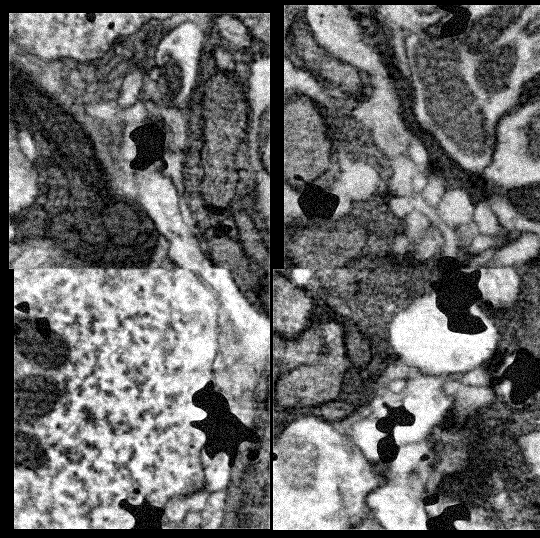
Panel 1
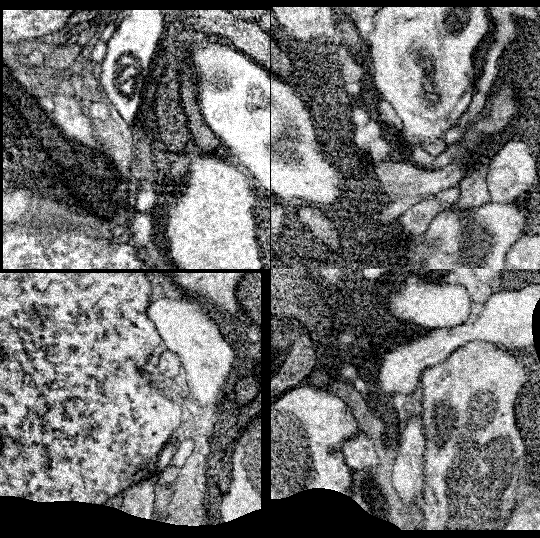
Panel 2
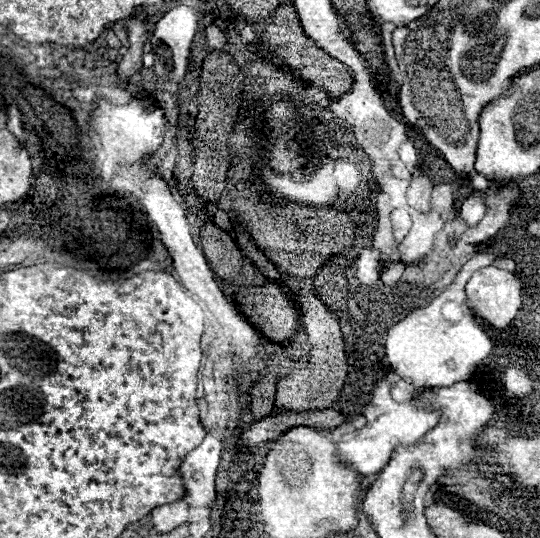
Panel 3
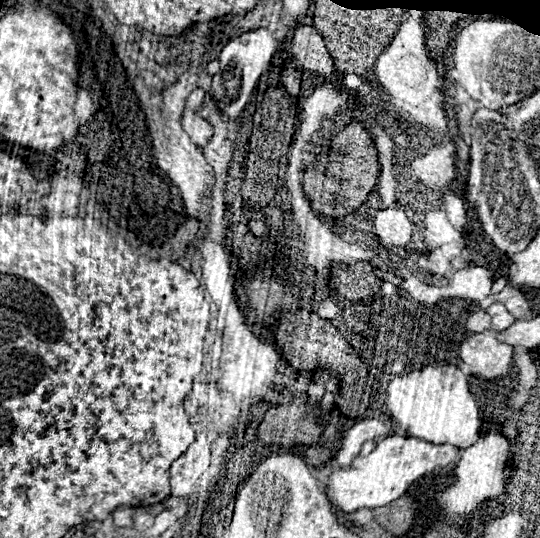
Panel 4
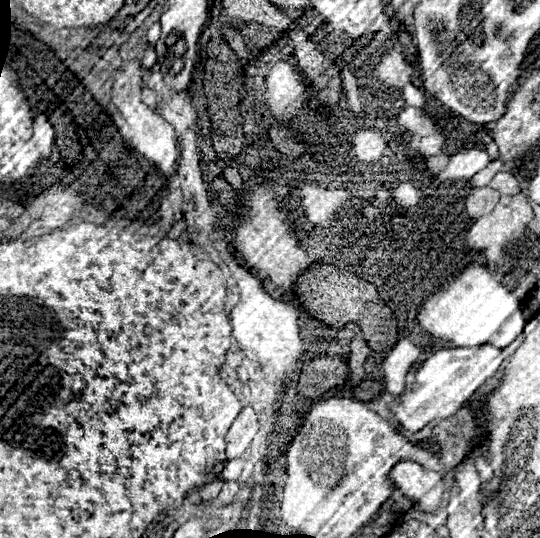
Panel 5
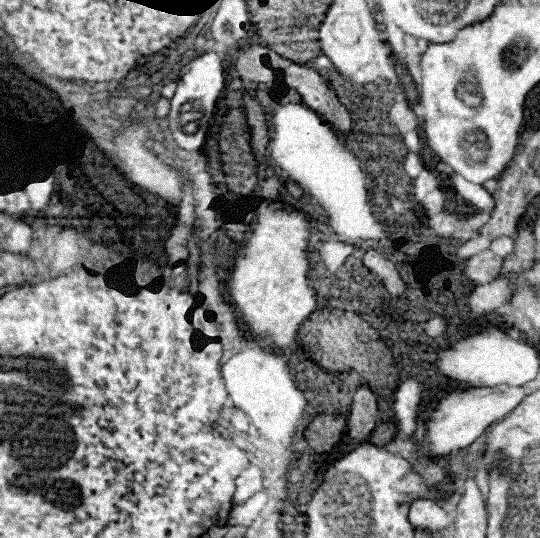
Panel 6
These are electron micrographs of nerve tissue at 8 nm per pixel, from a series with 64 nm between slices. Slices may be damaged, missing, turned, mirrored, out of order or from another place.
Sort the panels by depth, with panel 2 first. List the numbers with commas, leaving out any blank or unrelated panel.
2, 6, 5, 4, 1, 3

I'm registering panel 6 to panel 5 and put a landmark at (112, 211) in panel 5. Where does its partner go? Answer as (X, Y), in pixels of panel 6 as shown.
(116, 256)

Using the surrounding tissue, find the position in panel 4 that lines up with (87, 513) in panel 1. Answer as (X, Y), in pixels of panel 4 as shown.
(30, 500)

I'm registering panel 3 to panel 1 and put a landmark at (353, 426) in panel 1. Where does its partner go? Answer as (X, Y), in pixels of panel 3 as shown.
(350, 435)

